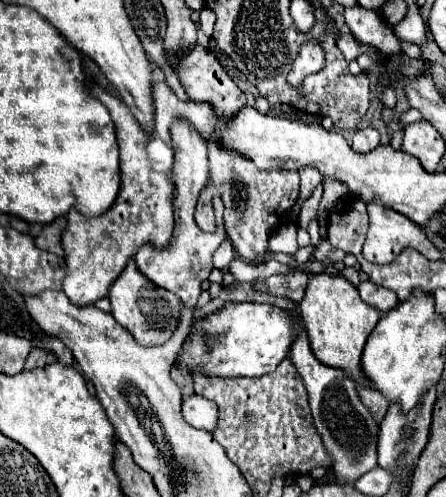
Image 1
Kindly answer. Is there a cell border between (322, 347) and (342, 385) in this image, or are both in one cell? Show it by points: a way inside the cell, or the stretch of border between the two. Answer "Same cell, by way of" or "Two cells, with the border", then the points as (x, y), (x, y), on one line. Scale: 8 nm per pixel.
Two cells, with the border (304, 327), (307, 332), (308, 348), (311, 349), (314, 356), (322, 364), (330, 366), (330, 368), (342, 370), (346, 376), (349, 376), (356, 383)

